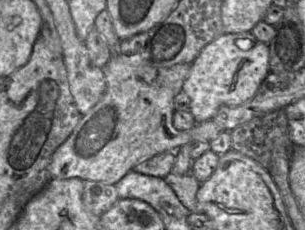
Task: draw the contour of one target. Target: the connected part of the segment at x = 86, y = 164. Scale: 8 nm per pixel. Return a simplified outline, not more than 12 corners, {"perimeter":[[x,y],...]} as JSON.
{"perimeter":[[113,54],[106,90],[52,156],[52,179],[115,185],[140,161],[215,140],[173,126],[192,64]]}

